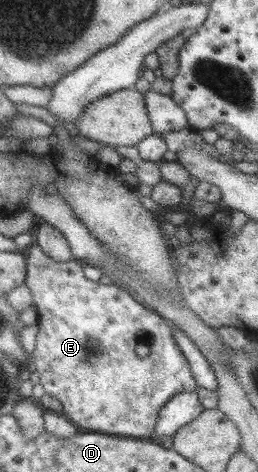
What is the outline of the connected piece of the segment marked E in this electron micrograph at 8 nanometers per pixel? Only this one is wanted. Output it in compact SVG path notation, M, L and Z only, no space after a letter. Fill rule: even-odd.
M35 242L23 252L26 267L24 284L31 293L32 305L38 314L33 371L39 375L38 383L44 394L59 400L64 418L79 430L152 439L159 409L171 396L198 389L185 357L175 345L167 322L118 283L106 286L87 280L81 271L83 264L76 259L57 262L47 257ZM137 344L147 345L147 355L139 357L135 353Z

